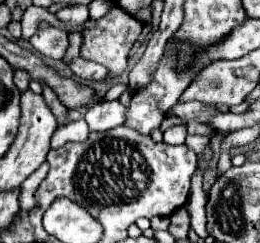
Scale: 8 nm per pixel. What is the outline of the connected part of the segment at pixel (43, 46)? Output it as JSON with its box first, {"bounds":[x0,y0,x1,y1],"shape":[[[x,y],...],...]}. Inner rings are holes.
{"bounds":[30,27,68,59],"shape":[[[56,27],[40,29],[30,37],[30,43],[38,53],[52,57],[52,59],[62,59],[68,47],[68,33]]]}

